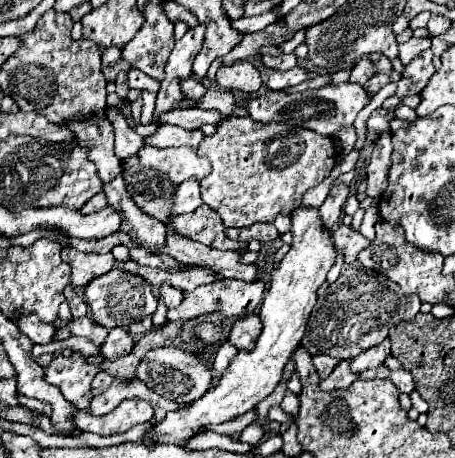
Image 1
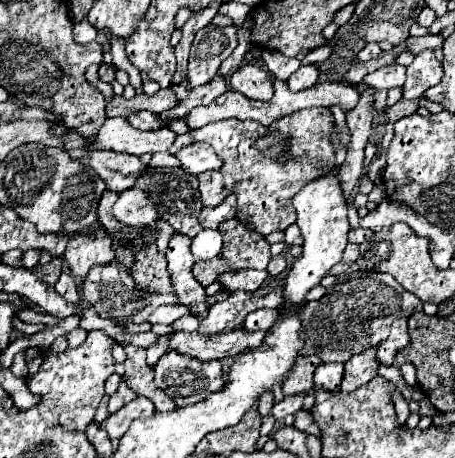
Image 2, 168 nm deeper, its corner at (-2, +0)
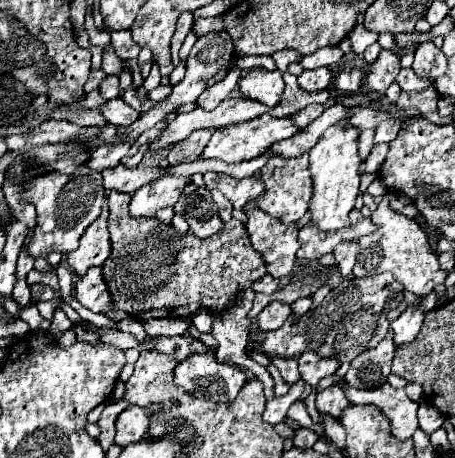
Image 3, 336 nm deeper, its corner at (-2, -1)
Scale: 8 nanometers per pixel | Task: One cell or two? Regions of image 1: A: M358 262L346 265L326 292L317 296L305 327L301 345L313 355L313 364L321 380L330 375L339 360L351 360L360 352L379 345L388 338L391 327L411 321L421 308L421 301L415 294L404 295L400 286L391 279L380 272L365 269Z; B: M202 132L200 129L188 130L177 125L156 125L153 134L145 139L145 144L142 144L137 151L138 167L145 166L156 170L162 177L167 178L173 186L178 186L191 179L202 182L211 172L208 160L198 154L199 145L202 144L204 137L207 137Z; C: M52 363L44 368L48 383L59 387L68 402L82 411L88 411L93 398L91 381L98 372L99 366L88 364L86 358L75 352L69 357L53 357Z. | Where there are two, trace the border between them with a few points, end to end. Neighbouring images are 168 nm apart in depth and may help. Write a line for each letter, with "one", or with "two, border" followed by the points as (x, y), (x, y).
A: two, border (313, 356), (322, 353), (330, 354), (339, 359)
B: two, border (145, 144), (150, 144), (153, 147), (174, 147), (187, 144), (197, 151)
C: one

